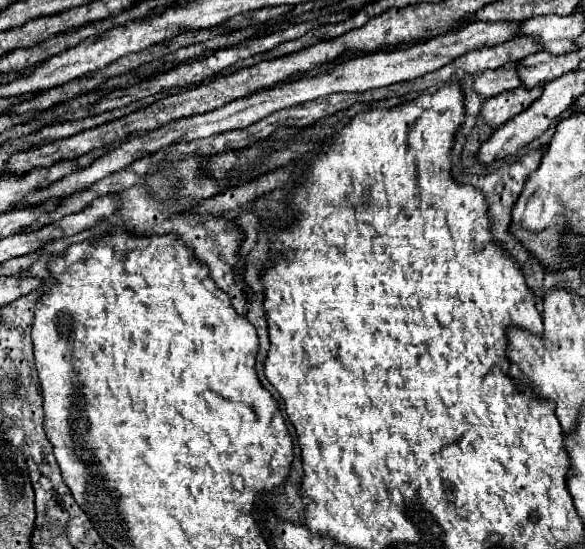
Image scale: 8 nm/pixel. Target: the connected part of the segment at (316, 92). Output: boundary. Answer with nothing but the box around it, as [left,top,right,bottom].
[21,22,517,206]

